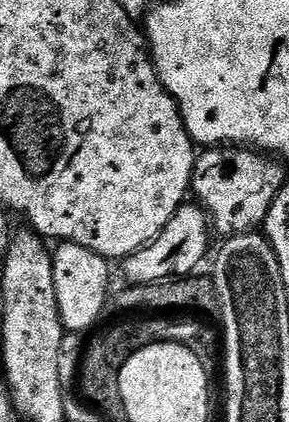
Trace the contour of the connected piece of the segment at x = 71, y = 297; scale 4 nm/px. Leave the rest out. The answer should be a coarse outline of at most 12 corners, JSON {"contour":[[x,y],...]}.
{"contour":[[63,241],[53,250],[66,333],[85,334],[111,296],[107,258]]}

